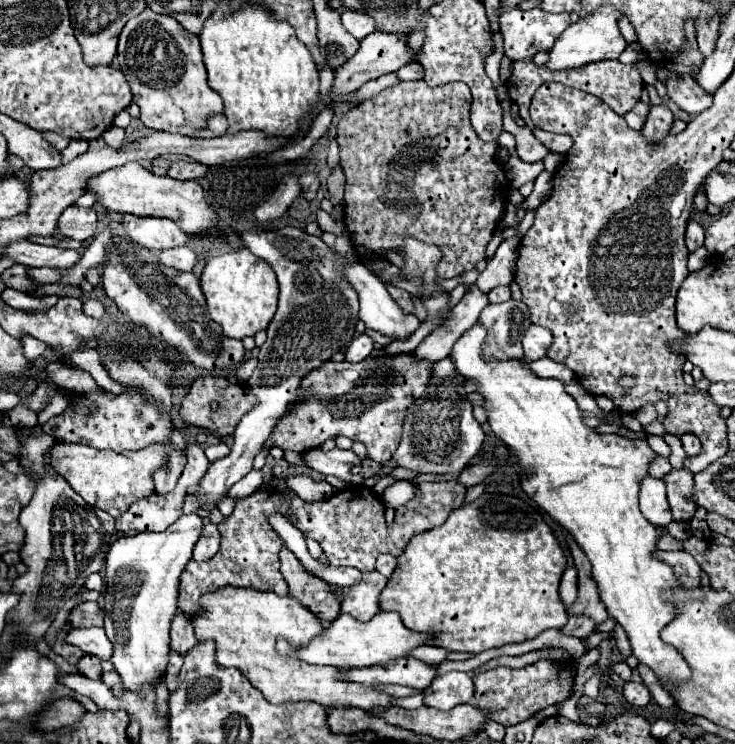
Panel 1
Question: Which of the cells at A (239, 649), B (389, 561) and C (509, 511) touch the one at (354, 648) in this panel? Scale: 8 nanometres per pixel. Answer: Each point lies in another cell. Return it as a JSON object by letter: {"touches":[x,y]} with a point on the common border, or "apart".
{"A":{"touches":[301,646]},"B":"apart","C":{"touches":[406,626]}}

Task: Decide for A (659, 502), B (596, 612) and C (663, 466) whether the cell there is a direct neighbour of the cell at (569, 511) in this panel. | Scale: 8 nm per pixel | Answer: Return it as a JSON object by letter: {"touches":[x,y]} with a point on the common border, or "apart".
{"A":{"touches":[639,504]},"B":{"touches":[591,570]},"C":{"touches":[651,463]}}

